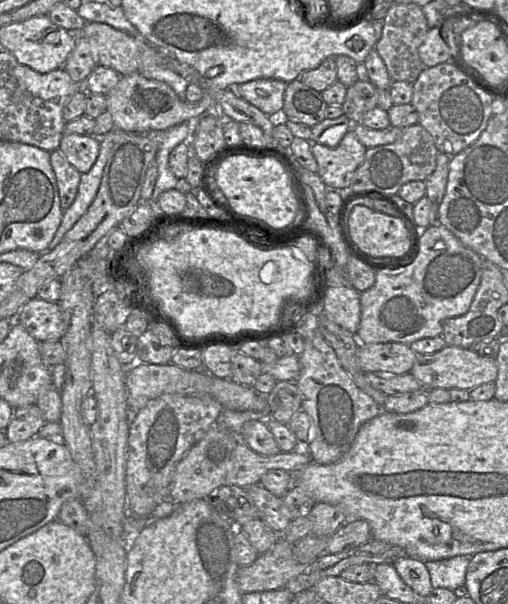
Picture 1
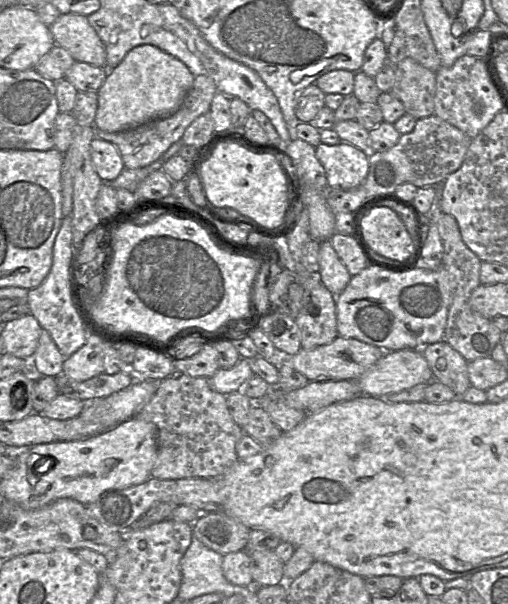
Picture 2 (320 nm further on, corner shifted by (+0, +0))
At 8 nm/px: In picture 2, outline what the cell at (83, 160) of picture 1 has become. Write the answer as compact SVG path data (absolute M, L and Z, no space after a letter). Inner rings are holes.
M95 136L90 143L90 154L95 171L103 182L112 182L124 169L118 149L108 141Z

